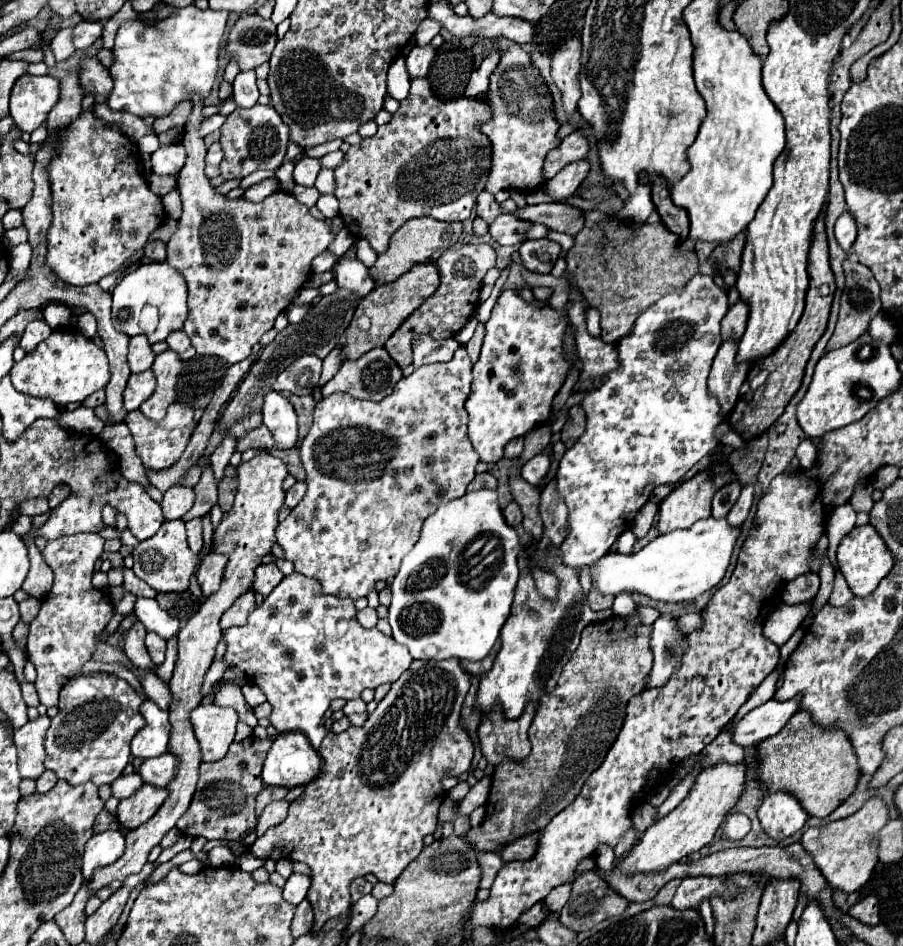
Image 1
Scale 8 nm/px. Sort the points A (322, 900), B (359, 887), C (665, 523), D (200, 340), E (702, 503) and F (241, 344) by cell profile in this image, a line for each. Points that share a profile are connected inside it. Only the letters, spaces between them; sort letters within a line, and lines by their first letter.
A
B
C E
D F

